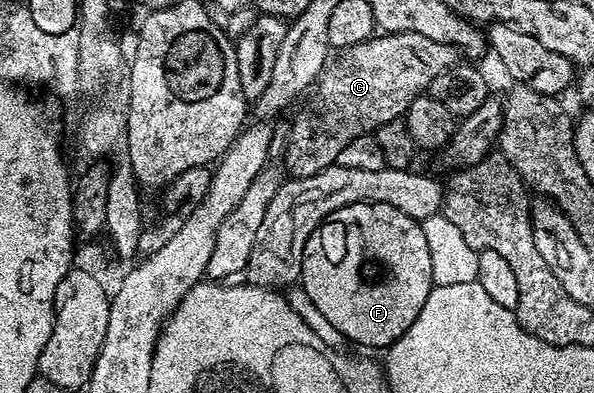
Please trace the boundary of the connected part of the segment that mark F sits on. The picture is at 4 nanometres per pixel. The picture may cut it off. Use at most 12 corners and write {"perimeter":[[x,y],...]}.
{"perimeter":[[339,207],[299,285],[346,342],[384,350],[435,288],[422,222]]}

